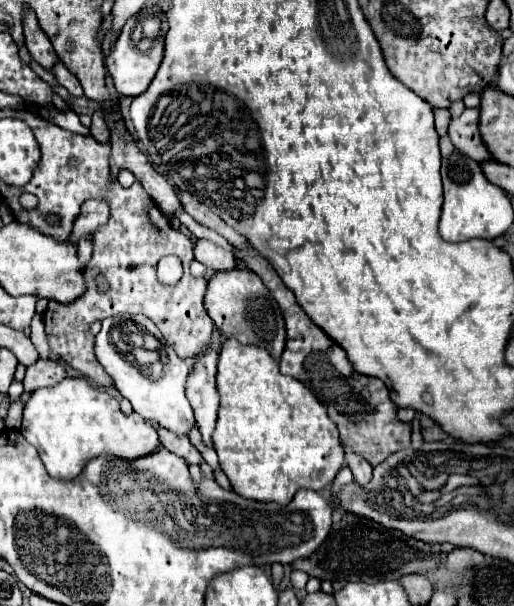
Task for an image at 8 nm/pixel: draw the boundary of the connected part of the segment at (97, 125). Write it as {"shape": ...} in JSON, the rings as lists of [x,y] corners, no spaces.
{"shape":[[[92,114],[92,126],[90,126],[90,130],[92,130],[94,140],[98,140],[98,142],[108,142],[110,132],[106,130],[104,116],[102,116],[102,114]]]}

